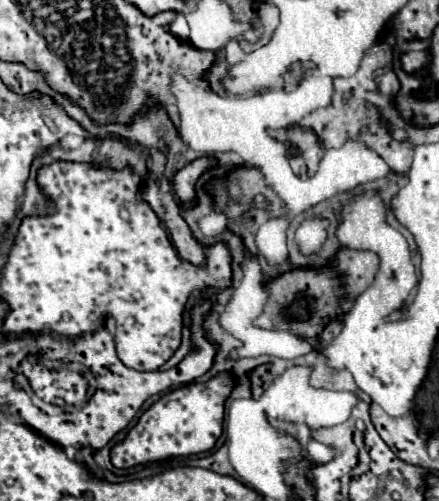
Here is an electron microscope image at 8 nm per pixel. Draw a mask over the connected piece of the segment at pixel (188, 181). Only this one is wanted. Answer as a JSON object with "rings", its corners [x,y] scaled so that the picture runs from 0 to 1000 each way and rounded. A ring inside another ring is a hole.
{"rings":[[[451,315],[419,331],[401,351],[396,351],[396,387],[410,395],[415,411],[437,411],[446,403],[442,391],[442,363],[456,355],[456,347],[492,327],[487,315]]]}

